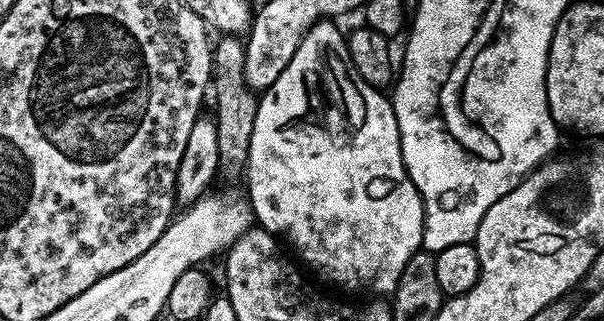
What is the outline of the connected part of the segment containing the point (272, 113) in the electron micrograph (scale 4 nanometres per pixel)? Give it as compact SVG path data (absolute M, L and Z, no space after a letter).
M333 21L317 22L303 37L303 41L299 41L299 49L295 49L295 57L291 57L287 69L279 73L275 85L260 92L255 113L255 129L251 129L251 149L247 157L243 183L249 186L247 198L253 210L256 226L269 231L286 244L289 242L293 246L292 254L294 256L297 254L323 282L330 283L341 291L370 291L373 294L370 296L373 297L389 297L397 288L397 282L404 267L407 266L407 261L411 261L416 251L422 250L425 210L419 189L415 189L403 165L399 121L395 121L395 109L390 96L357 78L349 62L349 45L346 36L343 31L341 35L337 25Z

